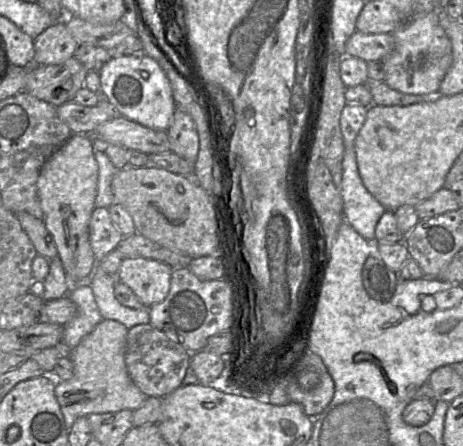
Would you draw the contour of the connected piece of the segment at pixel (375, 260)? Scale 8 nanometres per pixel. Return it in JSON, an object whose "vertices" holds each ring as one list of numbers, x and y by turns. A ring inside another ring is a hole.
{"vertices":[[376,251,363,264,362,281,370,297,379,302,388,302,399,282,399,274,391,270]]}

